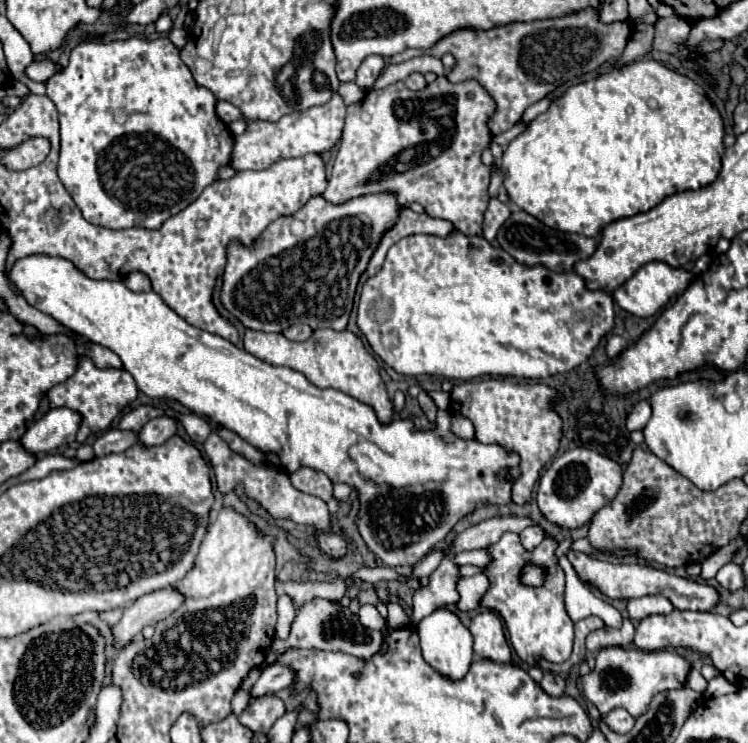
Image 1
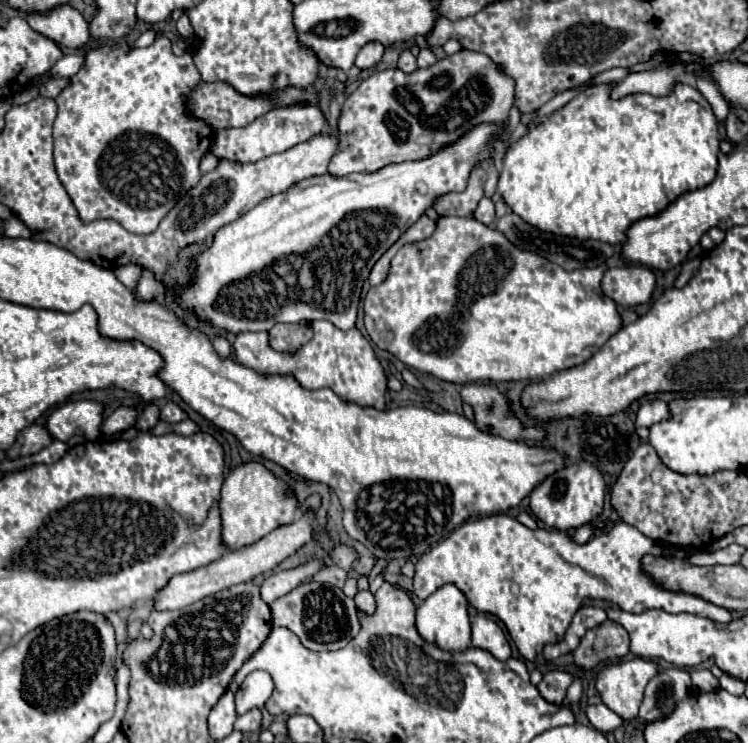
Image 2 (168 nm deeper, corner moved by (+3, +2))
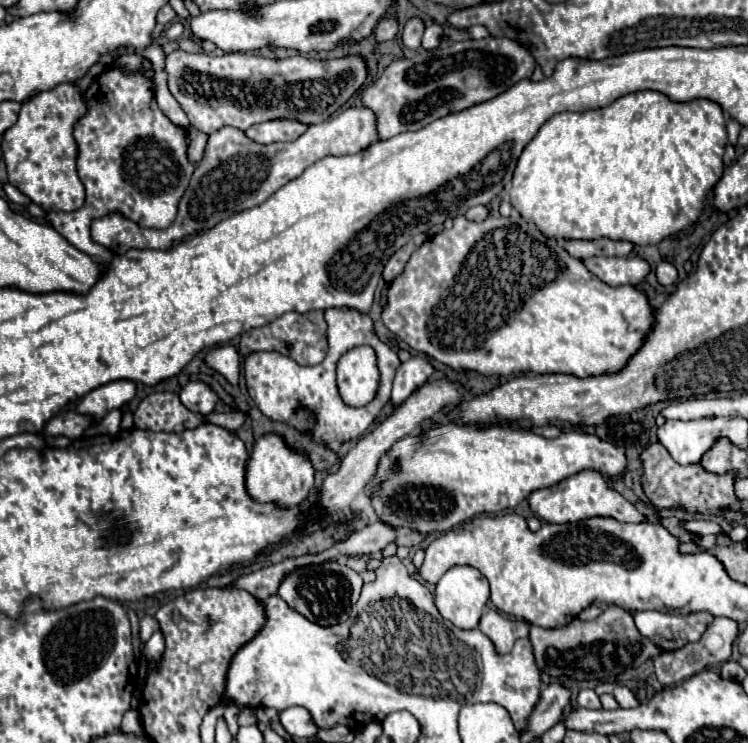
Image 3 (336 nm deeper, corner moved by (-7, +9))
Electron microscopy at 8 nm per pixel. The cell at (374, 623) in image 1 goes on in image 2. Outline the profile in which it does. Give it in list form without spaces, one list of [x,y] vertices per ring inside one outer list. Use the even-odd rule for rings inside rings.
[[[358,591],[358,593],[354,595],[354,603],[356,603],[356,607],[358,607],[360,611],[364,611],[364,613],[374,613],[374,609],[376,609],[374,595],[372,595],[370,591]]]

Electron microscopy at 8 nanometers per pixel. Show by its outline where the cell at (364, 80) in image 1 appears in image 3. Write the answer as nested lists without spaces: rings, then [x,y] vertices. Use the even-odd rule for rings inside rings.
[[[392,16],[382,18],[380,24],[378,24],[376,30],[374,30],[376,44],[382,44],[382,42],[386,42],[386,40],[396,38],[396,34],[398,34],[398,24],[396,24],[396,18],[392,18]]]

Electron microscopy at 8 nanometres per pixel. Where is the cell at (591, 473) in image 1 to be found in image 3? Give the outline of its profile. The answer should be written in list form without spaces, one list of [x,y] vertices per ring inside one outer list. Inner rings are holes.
[[[582,470],[574,476],[564,478],[562,482],[536,490],[530,494],[530,508],[532,512],[552,524],[568,524],[568,522],[580,522],[586,518],[594,518],[594,516],[606,516],[606,518],[614,518],[618,522],[642,522],[646,518],[642,518],[642,514],[630,504],[626,502],[626,498],[622,498],[616,490],[612,490],[606,482],[606,478],[598,472],[598,470]]]

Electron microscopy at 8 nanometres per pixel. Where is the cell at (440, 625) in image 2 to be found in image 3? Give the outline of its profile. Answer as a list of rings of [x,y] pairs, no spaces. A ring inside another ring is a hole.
[[[454,566],[436,584],[434,604],[440,612],[440,616],[444,620],[450,620],[456,628],[474,630],[474,628],[478,628],[478,622],[480,622],[480,616],[482,616],[482,610],[484,610],[488,598],[490,598],[488,580],[476,568],[472,568],[472,566]]]

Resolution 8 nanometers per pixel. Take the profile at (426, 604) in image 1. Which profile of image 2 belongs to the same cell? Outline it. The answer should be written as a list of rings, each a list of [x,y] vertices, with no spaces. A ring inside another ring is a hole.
[[[490,515],[460,525],[448,539],[424,553],[416,563],[413,592],[426,599],[438,587],[454,583],[466,593],[476,611],[502,619],[518,651],[528,661],[534,661],[546,643],[562,639],[584,597],[610,601],[628,613],[662,609],[672,614],[698,613],[718,623],[730,623],[728,609],[716,607],[698,595],[668,591],[642,571],[644,555],[658,557],[664,551],[664,545],[626,523],[616,523],[608,533],[578,545],[568,533],[554,529],[532,531],[508,515]]]

